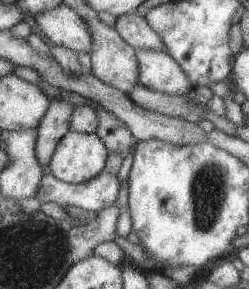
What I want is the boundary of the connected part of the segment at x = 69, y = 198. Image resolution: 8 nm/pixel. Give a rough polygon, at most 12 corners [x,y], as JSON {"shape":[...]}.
{"shape":[[46,171],[36,198],[102,212],[118,199],[114,173],[82,184]]}

